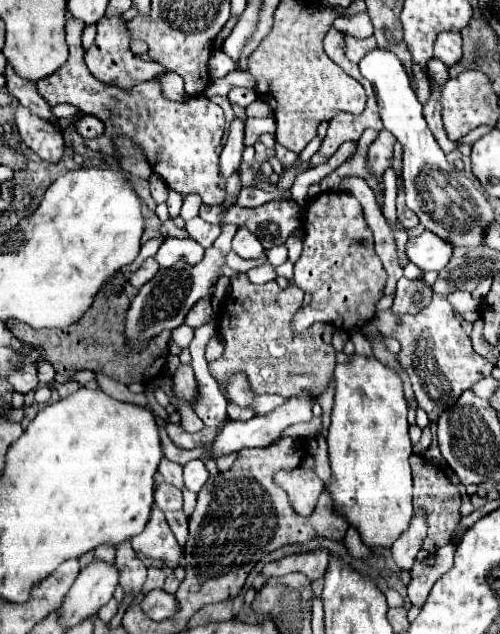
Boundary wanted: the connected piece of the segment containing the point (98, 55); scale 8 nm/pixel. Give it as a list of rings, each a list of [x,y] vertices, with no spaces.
[[[104,16],[104,18],[100,18],[96,40],[90,46],[90,50],[86,52],[88,70],[98,80],[102,80],[106,84],[116,84],[116,86],[120,86],[124,90],[128,90],[136,82],[142,82],[142,80],[148,80],[148,78],[156,78],[156,76],[164,76],[164,74],[170,72],[170,70],[164,70],[164,66],[160,66],[156,62],[146,62],[146,60],[140,60],[138,56],[134,56],[130,46],[128,46],[130,40],[132,38],[128,34],[128,26],[126,26],[126,20],[122,16],[110,16],[110,18]]]

